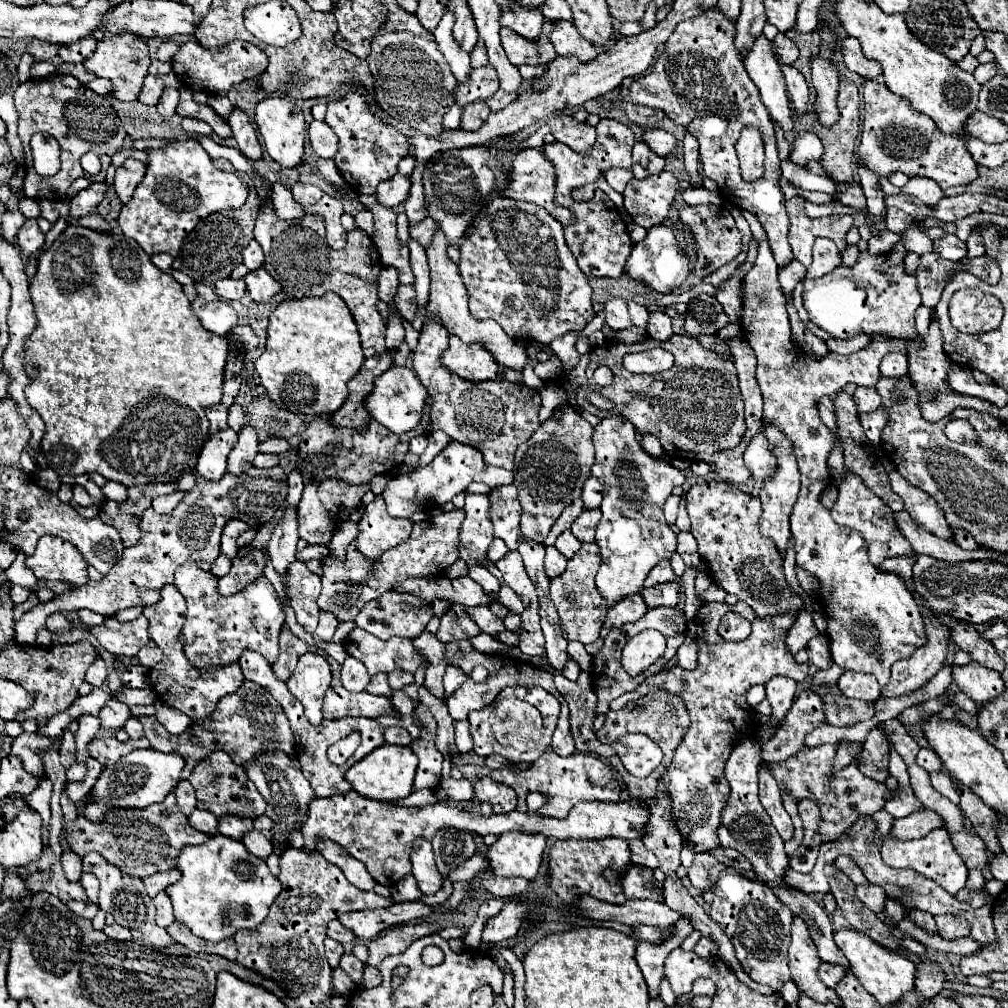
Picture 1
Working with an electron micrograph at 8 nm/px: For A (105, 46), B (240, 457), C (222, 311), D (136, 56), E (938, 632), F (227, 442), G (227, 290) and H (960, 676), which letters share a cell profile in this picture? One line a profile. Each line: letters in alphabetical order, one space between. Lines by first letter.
A D
B
C
E
F
G
H

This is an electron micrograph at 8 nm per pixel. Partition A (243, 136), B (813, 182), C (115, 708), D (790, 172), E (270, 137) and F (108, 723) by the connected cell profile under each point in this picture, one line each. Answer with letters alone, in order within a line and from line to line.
A
B D
C F
E

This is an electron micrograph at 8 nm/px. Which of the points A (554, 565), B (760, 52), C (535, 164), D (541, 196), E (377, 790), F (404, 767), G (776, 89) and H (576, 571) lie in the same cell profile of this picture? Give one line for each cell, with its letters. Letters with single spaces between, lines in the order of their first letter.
A
B G
C D
E F
H

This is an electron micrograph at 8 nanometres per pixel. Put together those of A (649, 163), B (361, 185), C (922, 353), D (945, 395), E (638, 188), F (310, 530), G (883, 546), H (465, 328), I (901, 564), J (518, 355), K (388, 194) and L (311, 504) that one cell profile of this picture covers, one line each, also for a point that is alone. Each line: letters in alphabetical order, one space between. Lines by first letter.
A
B
C D
E
F L
G
H J
I
K

